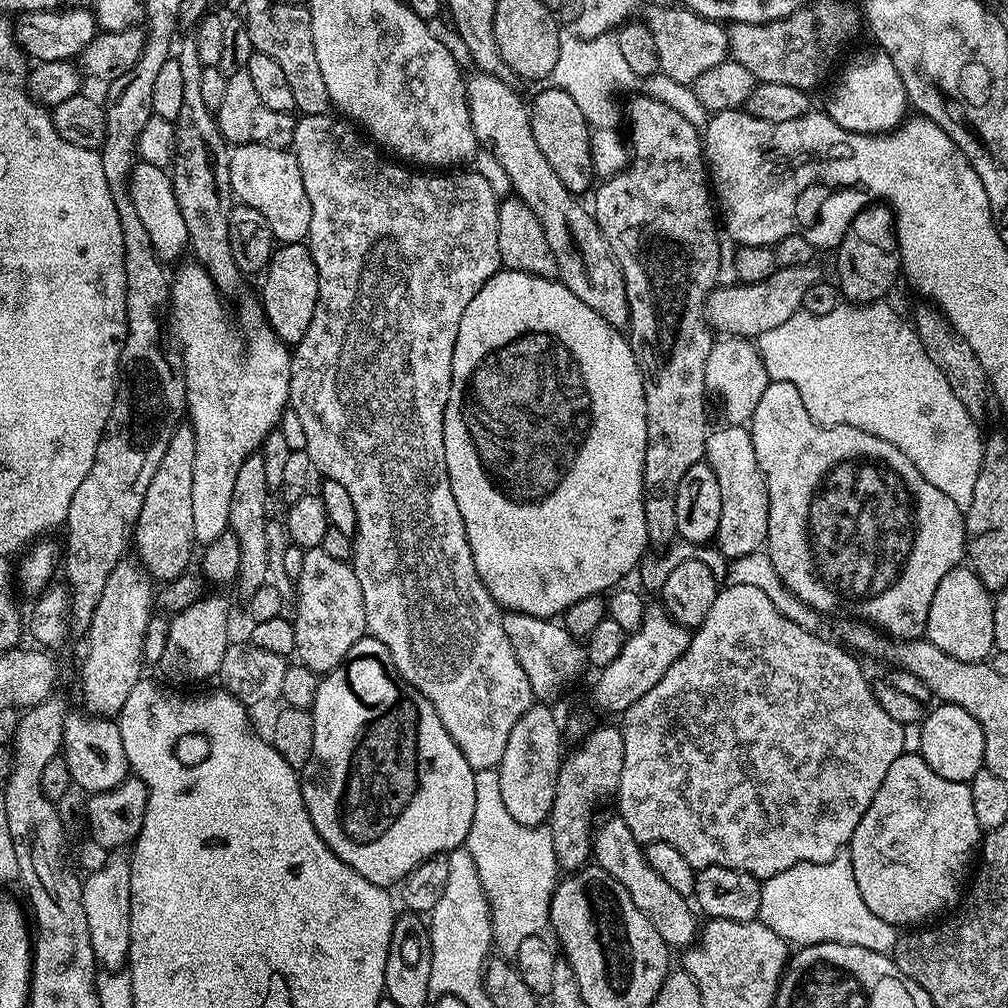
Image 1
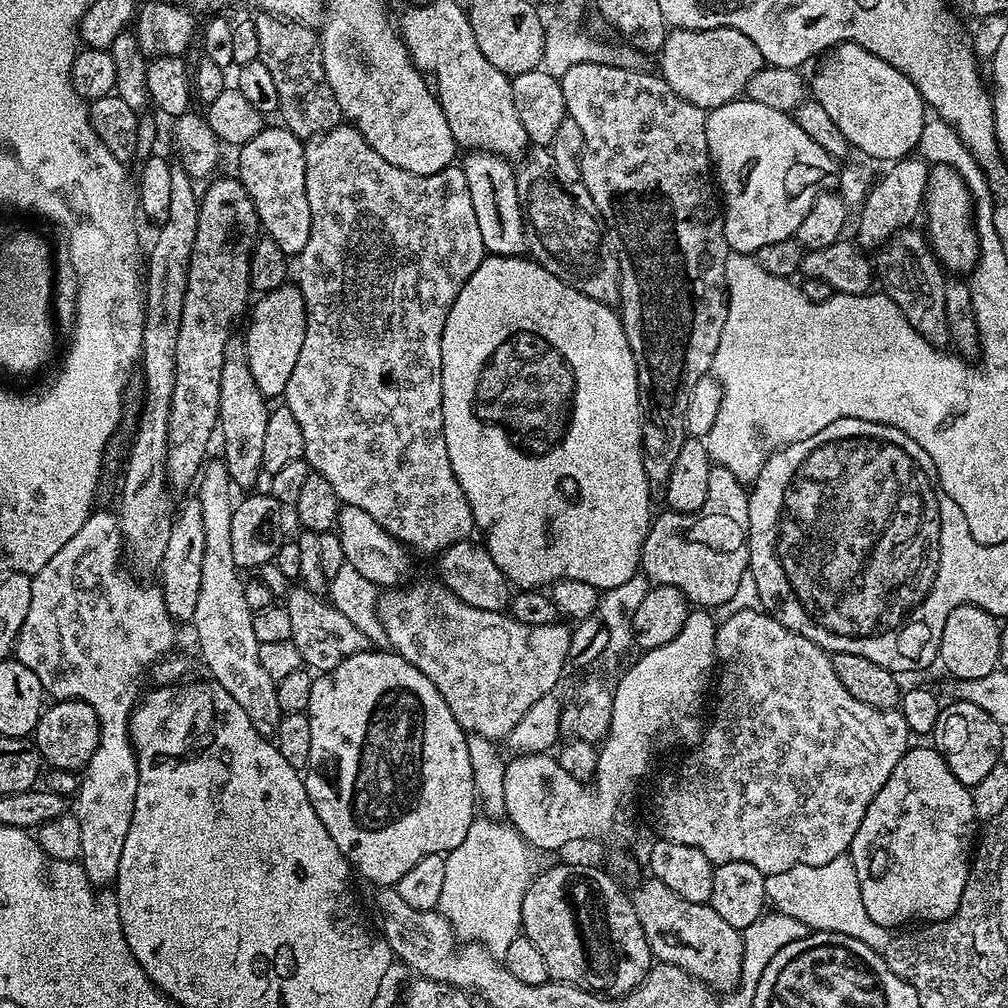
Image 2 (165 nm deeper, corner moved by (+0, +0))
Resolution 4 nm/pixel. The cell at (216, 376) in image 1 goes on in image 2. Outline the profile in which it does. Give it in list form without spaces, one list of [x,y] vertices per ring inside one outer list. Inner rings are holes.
[[[212,458],[205,463],[202,469],[202,475],[199,477],[198,485],[200,484],[200,493],[198,493],[198,499],[202,506],[202,526],[206,526],[206,555],[202,558],[202,590],[198,590],[198,606],[194,606],[194,614],[190,621],[191,627],[196,627],[196,636],[200,639],[198,644],[198,651],[202,657],[203,667],[208,672],[207,675],[211,677],[215,683],[222,686],[222,690],[226,690],[226,694],[230,694],[230,698],[234,698],[234,702],[238,702],[238,706],[242,706],[242,710],[246,710],[246,714],[250,718],[250,722],[254,722],[254,730],[258,730],[258,734],[272,738],[275,737],[276,731],[280,726],[281,711],[278,706],[278,690],[276,689],[276,680],[270,678],[270,674],[266,674],[266,670],[262,670],[260,665],[260,643],[258,638],[254,638],[254,622],[252,621],[253,610],[246,602],[246,590],[244,589],[246,580],[243,576],[241,569],[237,568],[234,562],[234,553],[232,553],[232,547],[230,543],[230,518],[232,517],[232,510],[234,507],[234,499],[232,500],[232,492],[234,493],[234,485],[232,479],[228,476],[228,468],[225,466],[223,459]]]

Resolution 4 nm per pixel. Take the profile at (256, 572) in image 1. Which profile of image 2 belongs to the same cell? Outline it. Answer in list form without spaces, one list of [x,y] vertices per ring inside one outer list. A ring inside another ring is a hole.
[[[243,339],[229,340],[222,366],[218,432],[221,437],[224,435],[222,459],[228,468],[228,476],[237,489],[250,487],[259,476],[262,476],[264,466],[262,449],[266,439],[269,411],[269,401],[262,394],[262,390],[258,390],[258,382],[254,382],[254,374],[250,374],[248,354]]]

